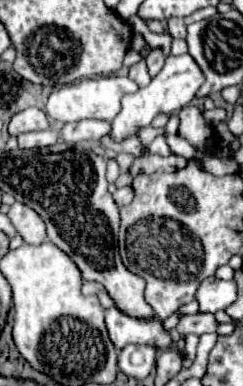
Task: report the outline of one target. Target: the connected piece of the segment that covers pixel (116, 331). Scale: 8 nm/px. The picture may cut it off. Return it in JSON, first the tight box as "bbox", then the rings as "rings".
{"bbox":[106,306,172,350],"rings":[[[116,306],[106,310],[106,328],[110,334],[110,340],[118,350],[122,350],[126,344],[146,344],[156,350],[172,348],[172,334],[162,326],[162,320],[158,316],[150,320],[134,318],[118,310]]]}

